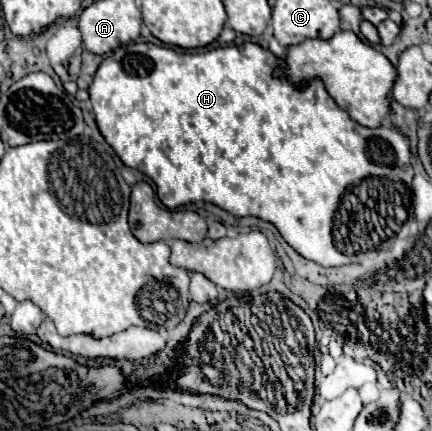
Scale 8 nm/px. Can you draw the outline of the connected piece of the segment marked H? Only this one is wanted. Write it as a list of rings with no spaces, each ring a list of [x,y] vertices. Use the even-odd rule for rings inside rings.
[[[130,43],[122,45],[112,57],[104,59],[104,63],[98,67],[94,81],[90,85],[90,101],[94,107],[96,123],[108,145],[116,151],[116,155],[122,159],[124,165],[142,171],[156,183],[158,199],[168,209],[178,209],[186,203],[194,201],[206,201],[212,205],[218,205],[220,209],[232,213],[234,217],[258,217],[262,221],[270,221],[280,235],[306,259],[322,265],[322,267],[342,267],[348,263],[362,263],[366,259],[374,259],[378,251],[390,249],[392,237],[396,237],[402,229],[402,225],[408,219],[408,209],[412,207],[412,179],[414,179],[414,167],[412,167],[412,151],[410,151],[410,139],[394,125],[380,125],[380,127],[364,127],[348,117],[344,109],[336,105],[336,101],[326,93],[324,85],[320,81],[308,83],[302,91],[298,91],[294,85],[290,85],[282,73],[282,59],[270,55],[266,49],[254,43],[244,45],[230,45],[230,47],[218,47],[210,49],[206,53],[184,53],[170,47],[160,47],[154,43]],[[396,203],[402,203],[402,211],[406,217],[398,215]]]

